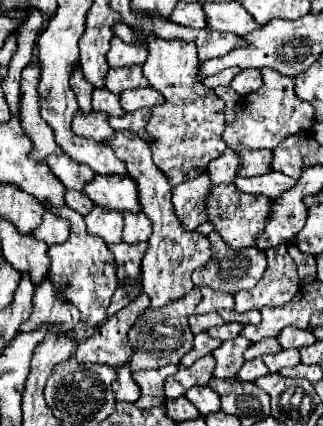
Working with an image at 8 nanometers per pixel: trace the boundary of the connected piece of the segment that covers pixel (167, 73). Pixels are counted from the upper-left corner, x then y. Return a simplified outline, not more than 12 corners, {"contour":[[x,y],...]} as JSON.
{"contour":[[149,42],[153,162],[193,180],[227,148],[223,100],[193,44]]}

